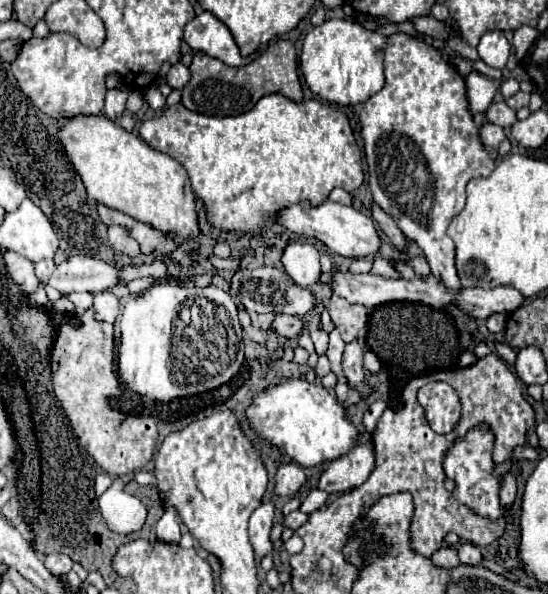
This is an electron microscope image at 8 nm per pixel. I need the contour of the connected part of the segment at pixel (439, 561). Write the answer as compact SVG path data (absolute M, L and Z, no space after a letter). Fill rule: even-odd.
M447 546L447 548L441 548L437 550L433 556L431 556L433 564L437 568L445 568L445 570L451 570L451 568L457 568L459 566L459 558L457 558L457 550L453 546Z

